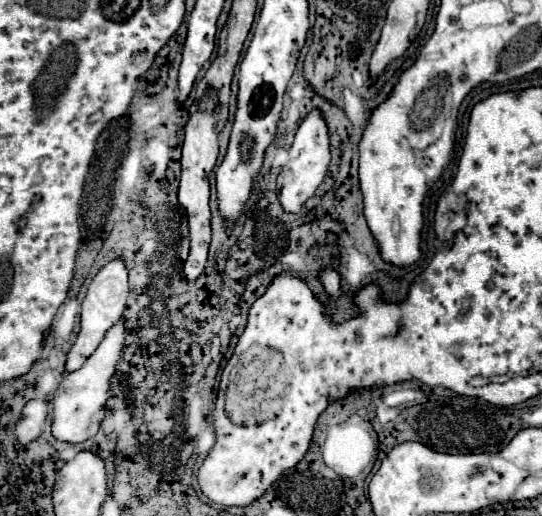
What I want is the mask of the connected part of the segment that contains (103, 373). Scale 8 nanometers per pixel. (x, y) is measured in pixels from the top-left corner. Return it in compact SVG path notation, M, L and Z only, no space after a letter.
M119 318L119 322L107 330L99 348L87 358L87 362L79 370L63 376L63 380L55 392L55 398L53 398L53 436L57 440L79 444L97 434L97 430L103 422L103 416L105 416L105 402L109 398L111 378L113 378L117 362L123 354L125 334L127 334L125 318Z

